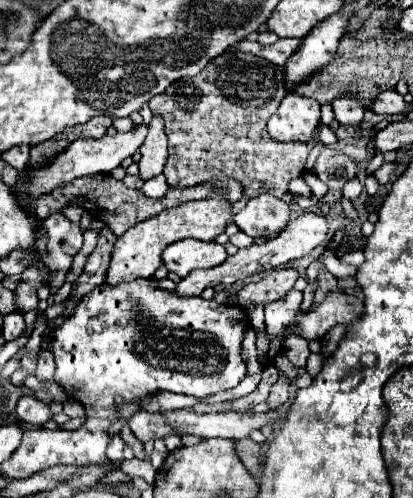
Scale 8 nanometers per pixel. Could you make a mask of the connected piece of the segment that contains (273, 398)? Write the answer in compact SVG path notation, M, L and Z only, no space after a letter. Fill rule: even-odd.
M281 374L279 380L271 388L271 394L267 398L267 404L269 404L269 408L279 408L287 400L289 400L289 380Z

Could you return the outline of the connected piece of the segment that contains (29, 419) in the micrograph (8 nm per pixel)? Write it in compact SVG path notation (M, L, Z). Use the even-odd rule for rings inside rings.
M31 394L21 396L21 400L17 402L17 408L15 408L15 414L17 414L19 420L23 420L27 424L33 424L33 426L41 426L47 420L51 420L49 406L43 404L43 402L39 402Z

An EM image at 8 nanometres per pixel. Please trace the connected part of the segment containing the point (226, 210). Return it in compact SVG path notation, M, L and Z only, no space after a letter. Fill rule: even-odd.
M213 192L205 200L199 202L187 202L175 208L167 208L161 214L135 224L129 228L121 238L117 238L113 252L111 252L111 264L105 274L105 284L117 286L125 280L135 280L135 278L151 278L153 272L163 264L161 262L161 252L183 238L195 238L203 242L211 242L217 234L221 234L227 226L227 222L233 218L231 214L231 204L221 198L221 194Z

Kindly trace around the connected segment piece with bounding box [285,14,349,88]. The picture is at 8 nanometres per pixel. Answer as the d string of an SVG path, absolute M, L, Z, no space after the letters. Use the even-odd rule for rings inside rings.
M333 14L327 20L323 20L321 24L317 24L317 28L313 28L301 40L301 48L289 58L289 62L285 66L287 88L301 84L315 70L323 68L325 64L329 64L333 60L339 40L347 28L347 22L349 22L349 14L347 16Z

